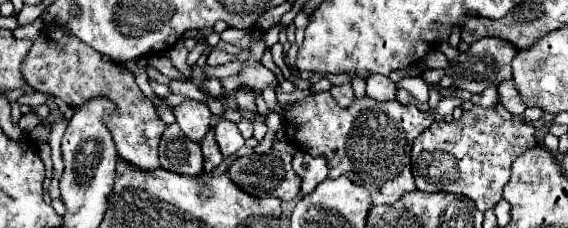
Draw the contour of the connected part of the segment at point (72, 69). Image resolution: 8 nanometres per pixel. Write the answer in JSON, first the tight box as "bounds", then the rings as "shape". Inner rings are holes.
{"bounds":[21,26,167,170],"shape":[[[45,26],[33,48],[29,50],[29,58],[25,58],[25,66],[21,66],[27,82],[37,92],[49,92],[55,98],[63,100],[71,108],[81,108],[93,98],[109,98],[115,104],[115,110],[105,116],[105,126],[109,128],[113,142],[117,146],[117,154],[127,158],[129,164],[139,166],[141,170],[159,168],[159,140],[165,132],[167,124],[159,118],[153,102],[139,90],[135,84],[135,76],[121,64],[105,62],[103,56],[91,46],[69,38],[65,30],[57,30],[53,26]]]}

